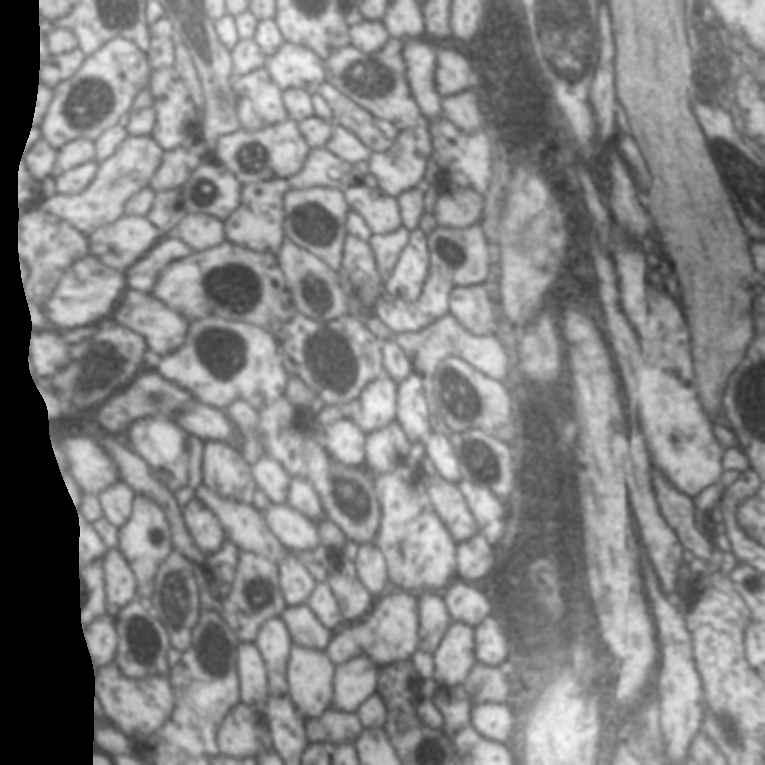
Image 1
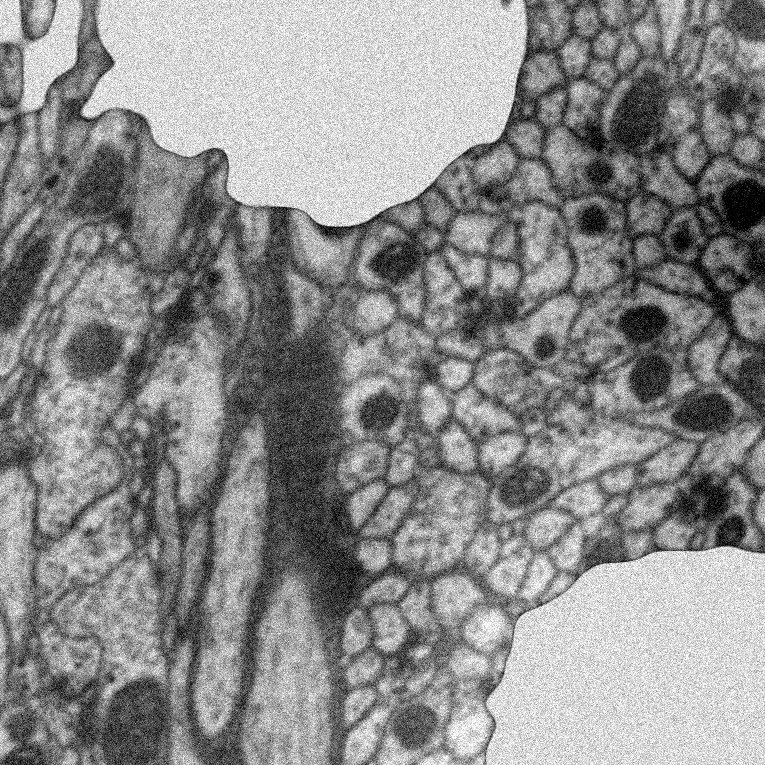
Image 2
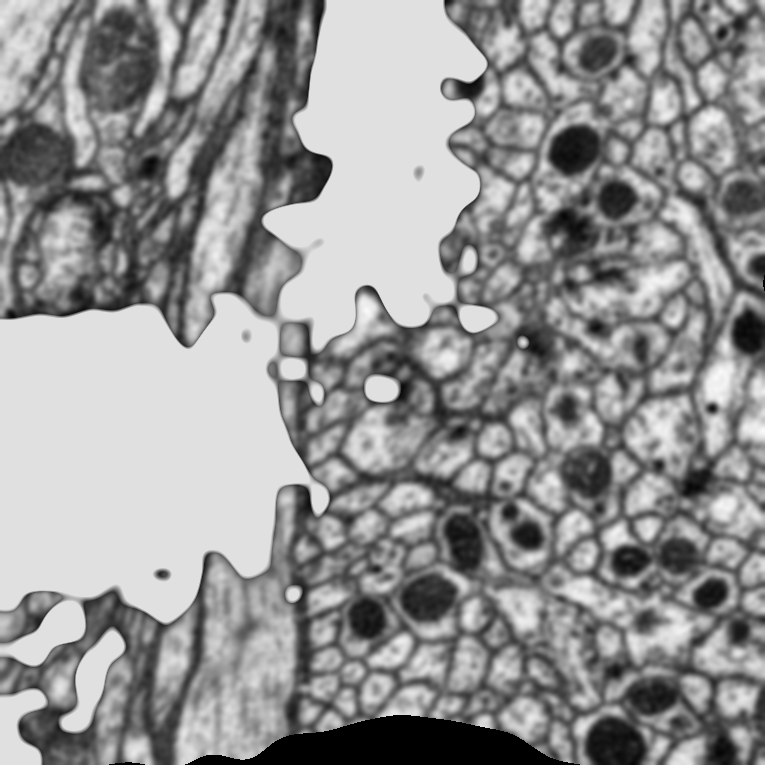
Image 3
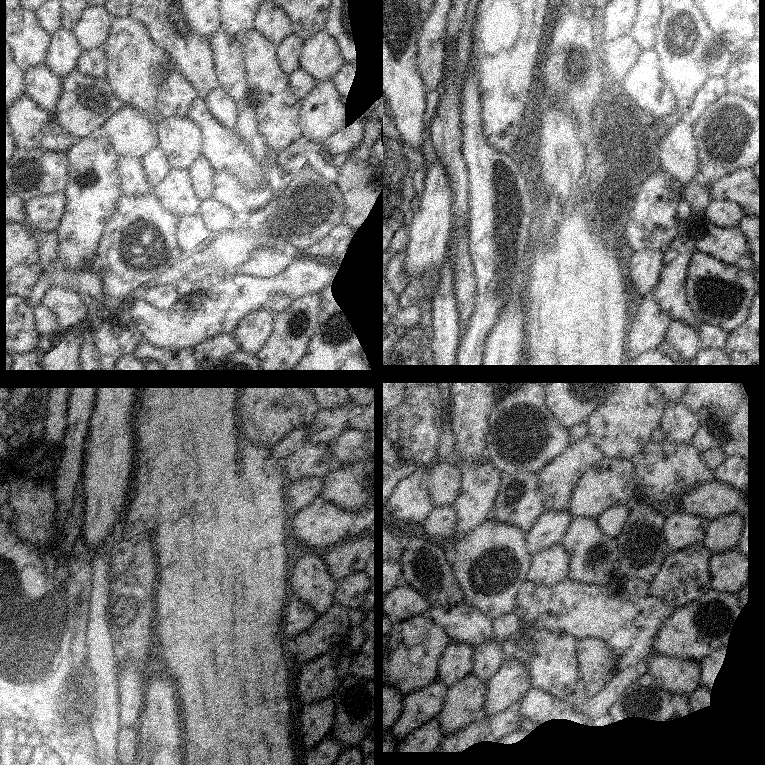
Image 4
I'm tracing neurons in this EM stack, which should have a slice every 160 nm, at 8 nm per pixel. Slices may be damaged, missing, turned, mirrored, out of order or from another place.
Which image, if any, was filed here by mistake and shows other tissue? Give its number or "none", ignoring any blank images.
none

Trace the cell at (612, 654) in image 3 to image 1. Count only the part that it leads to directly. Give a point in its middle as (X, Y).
(245, 732)

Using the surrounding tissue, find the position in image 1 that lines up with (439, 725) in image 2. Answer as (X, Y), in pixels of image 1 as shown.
(408, 755)

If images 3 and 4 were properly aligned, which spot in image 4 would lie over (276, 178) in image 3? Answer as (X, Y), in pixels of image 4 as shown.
(545, 273)

